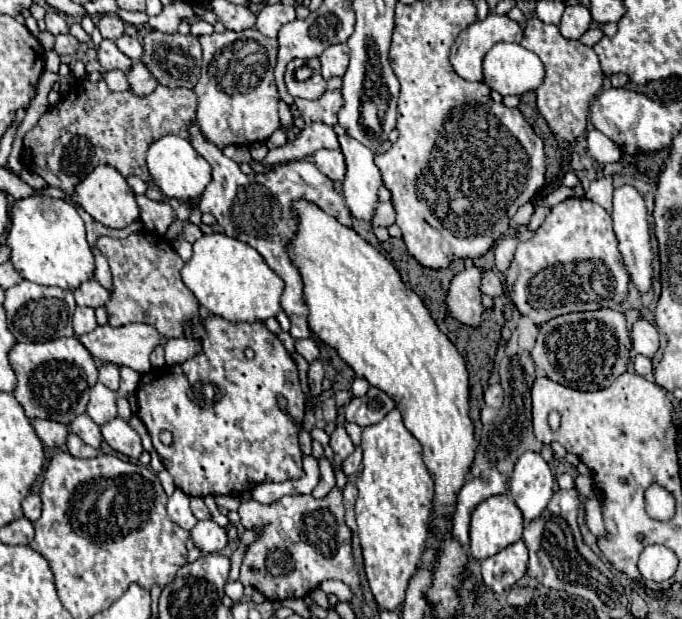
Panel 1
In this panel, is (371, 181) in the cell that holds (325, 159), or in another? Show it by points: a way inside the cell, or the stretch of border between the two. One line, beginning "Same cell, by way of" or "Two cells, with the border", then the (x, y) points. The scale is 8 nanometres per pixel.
Two cells, with the border (339, 150), (342, 150), (342, 153), (344, 154), (346, 166), (346, 174), (345, 179), (343, 181)

